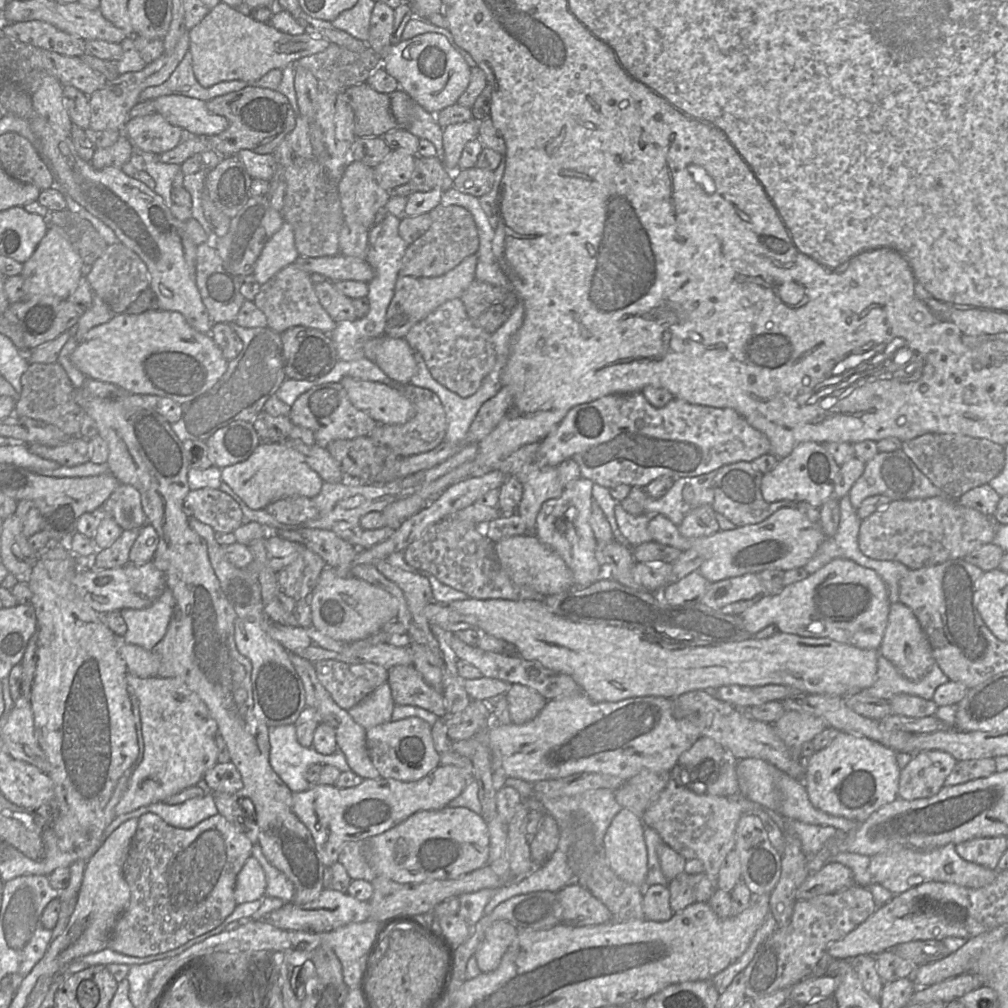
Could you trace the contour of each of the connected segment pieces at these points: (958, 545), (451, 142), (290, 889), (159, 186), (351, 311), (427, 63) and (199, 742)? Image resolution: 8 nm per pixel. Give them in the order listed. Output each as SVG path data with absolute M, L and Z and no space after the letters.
M932 497L917 500L895 500L891 501L885 508L874 512L869 517L862 520L858 535L858 545L861 552L869 558L881 561L898 561L908 567L910 570L917 570L923 567L941 564L948 560L964 558L976 548L984 544L991 543L996 533L997 524L999 523L996 523L993 518L988 517L973 508L965 507L959 503L949 501L942 497Z
M472 118L469 121L451 124L443 129L442 141L444 148L443 165L447 171L454 173L465 144L478 139L480 122Z
M259 842L253 844L252 855L258 860L266 875L265 895L280 898L284 903L292 902L295 894L293 883L267 860Z
M132 146L132 153L143 157L146 172L156 183L155 193L163 198L165 205L169 208L174 204L171 198L172 183L176 174L181 171L181 166L163 163L159 160L159 155L145 152L136 146Z
M331 281L317 283L315 293L322 307L335 322L358 319L353 300L338 291Z
M438 33L421 34L391 45L382 59L382 65L398 81L399 88L431 114L456 104L471 77L471 68L463 56L444 35Z
M127 674L126 682L130 696L134 695L138 700L144 754L115 806L116 816L164 802L183 789L197 786L204 774L218 763L218 725L197 694L182 681L171 677L139 678Z

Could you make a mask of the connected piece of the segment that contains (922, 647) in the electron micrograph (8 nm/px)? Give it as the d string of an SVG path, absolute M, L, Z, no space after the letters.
M891 603L888 623L879 648L879 653L890 661L906 678L917 681L936 662L927 635L913 611L903 603Z

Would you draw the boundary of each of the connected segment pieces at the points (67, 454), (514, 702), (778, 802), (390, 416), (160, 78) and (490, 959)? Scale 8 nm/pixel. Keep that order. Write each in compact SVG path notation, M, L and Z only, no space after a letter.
M81 436L71 437L60 446L29 444L27 447L30 453L46 460L55 461L64 467L78 466L90 461L89 442Z
M513 684L505 697L512 723L517 725L533 720L548 702L537 691L521 684Z
M758 758L739 760L736 766L740 792L749 800L773 810L787 819L810 825L832 826L844 832L855 829L859 822L841 816L834 816L815 808L801 780L790 777L776 766Z
M344 377L340 384L351 403L380 425L398 425L415 415L413 404L395 388L373 381Z
M186 30L171 53L163 53L140 71L120 74L115 80L108 81L102 89L90 95L90 128L96 131L120 130L123 132L125 124L130 119L131 109L139 103L140 93L148 87L161 85L170 77L189 50L189 42L189 30Z
M505 920L494 922L486 930L484 939L474 954L482 973L489 973L498 968L517 933L518 929Z

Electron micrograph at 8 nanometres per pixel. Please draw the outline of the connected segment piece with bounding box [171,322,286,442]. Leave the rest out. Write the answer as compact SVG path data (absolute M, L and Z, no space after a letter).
M235 322L227 324L242 340L243 349L235 359L228 362L226 372L211 389L192 401L182 404L181 418L176 423L171 424L172 430L182 442L186 440L206 441L218 429L234 421L245 421L253 424L257 415L263 410L265 402L275 395L286 379L281 334L268 326L264 328L244 328Z

